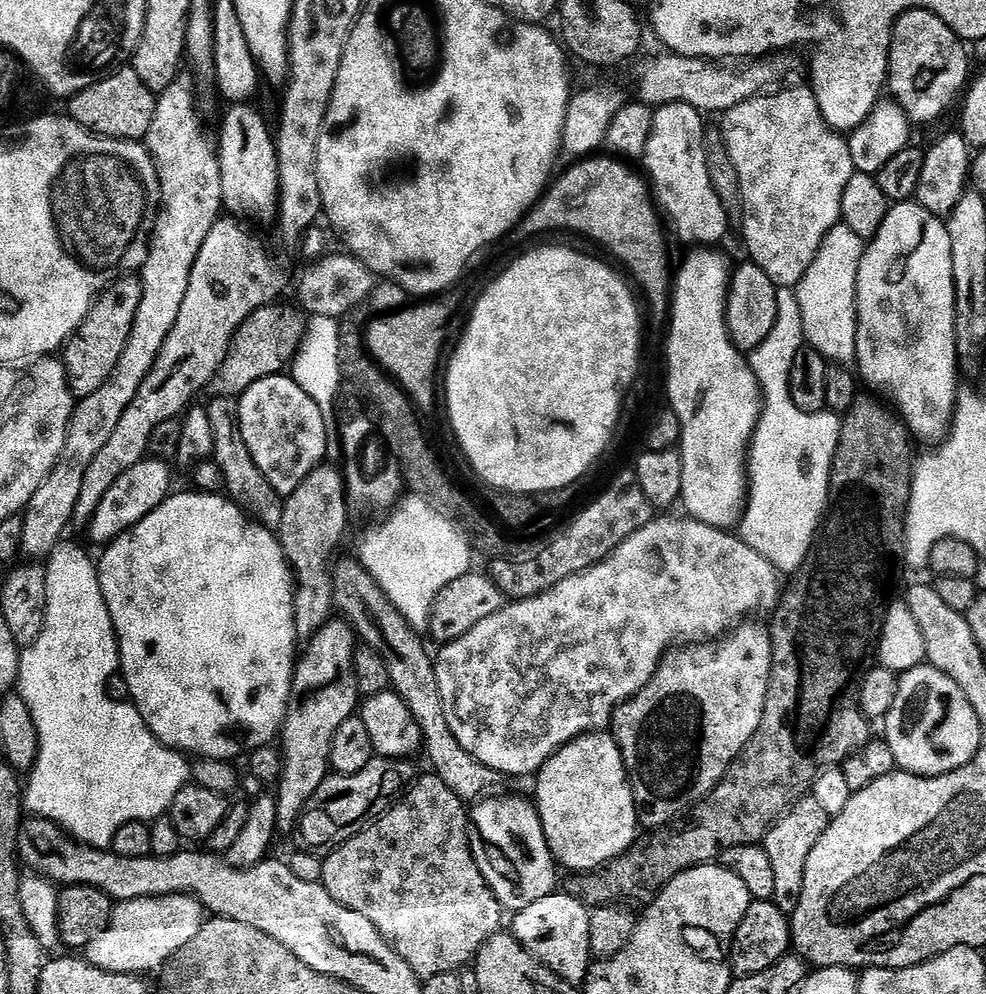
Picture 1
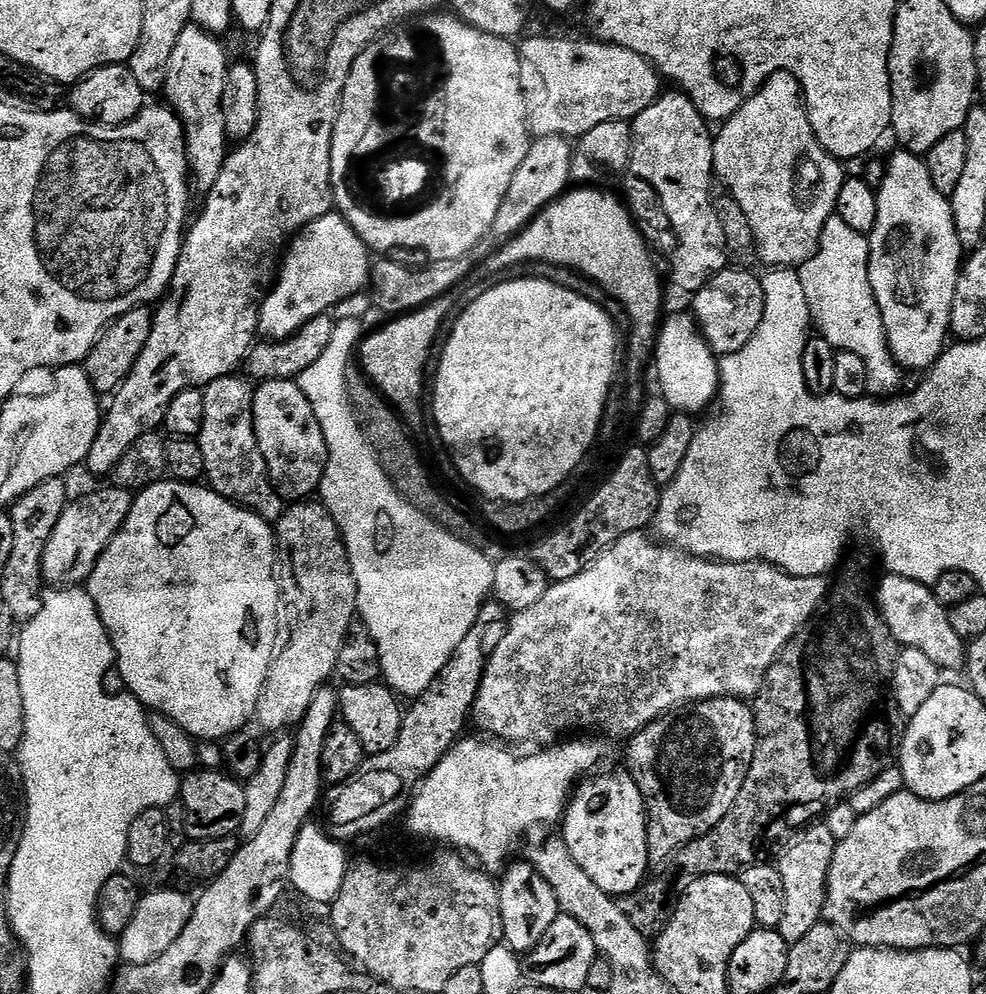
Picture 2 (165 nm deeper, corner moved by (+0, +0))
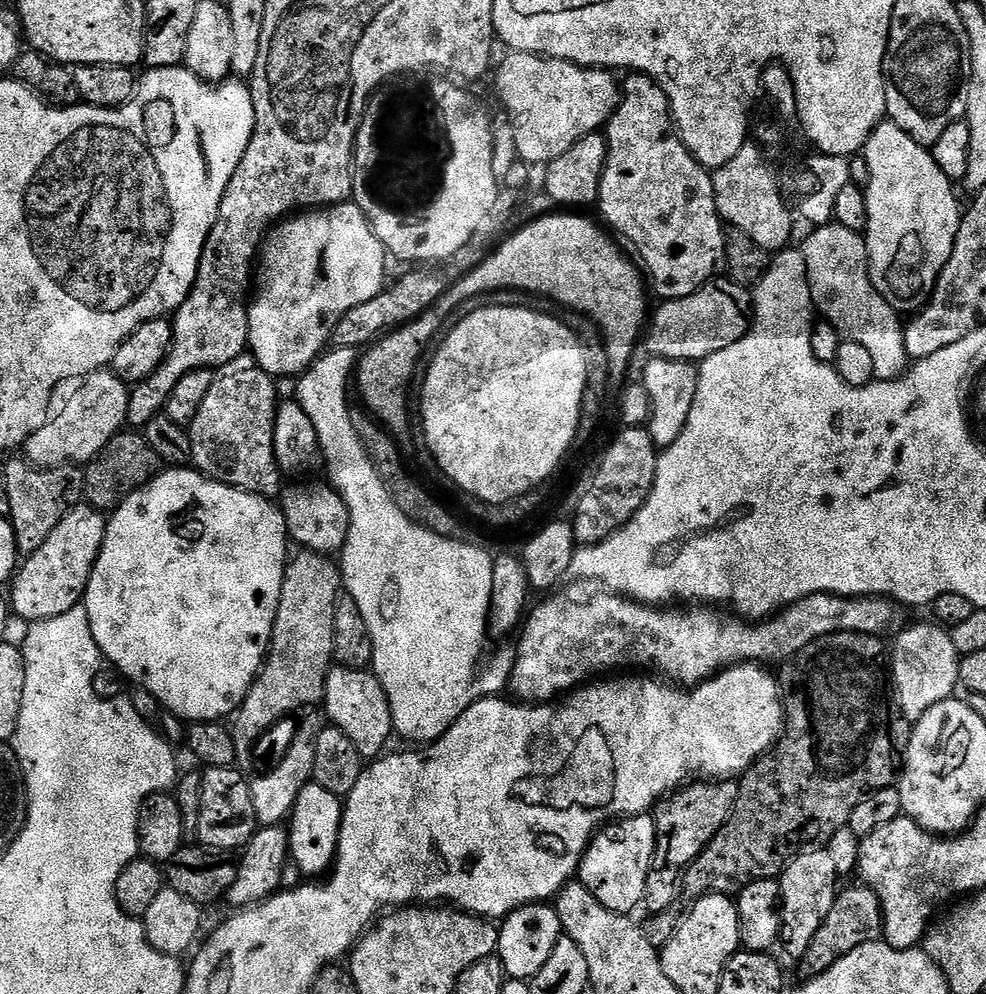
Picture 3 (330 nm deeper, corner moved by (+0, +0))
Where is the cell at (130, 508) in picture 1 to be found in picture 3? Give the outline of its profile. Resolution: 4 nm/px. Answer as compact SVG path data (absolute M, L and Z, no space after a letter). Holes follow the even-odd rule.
M81 502L71 508L66 518L62 518L62 522L54 526L54 534L50 534L50 538L46 538L46 542L42 542L42 546L38 546L38 550L34 550L34 554L19 565L16 575L12 577L10 581L11 611L15 615L17 612L22 619L28 620L27 622L35 622L46 618L58 618L58 614L66 614L66 610L77 607L83 601L84 591L88 589L88 579L94 570L98 554L102 550L102 542L107 529L108 521L101 509L94 508L87 502Z

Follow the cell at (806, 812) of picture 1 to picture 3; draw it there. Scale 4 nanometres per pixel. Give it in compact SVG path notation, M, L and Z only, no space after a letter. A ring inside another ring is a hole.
M816 846L811 850L801 851L788 862L783 872L779 873L780 881L780 939L779 943L795 958L802 958L814 942L814 934L826 922L830 906L834 906L838 895L838 877L834 862L823 847Z

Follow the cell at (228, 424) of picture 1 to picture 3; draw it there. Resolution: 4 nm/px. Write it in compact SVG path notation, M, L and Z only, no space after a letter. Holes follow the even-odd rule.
M251 354L234 358L234 362L226 362L215 369L214 386L210 386L210 394L206 394L198 414L194 414L192 423L187 425L192 447L192 464L195 471L201 472L210 480L217 480L231 488L241 488L255 496L276 498L281 495L282 473L274 454L274 422L276 421L277 381L256 361Z

